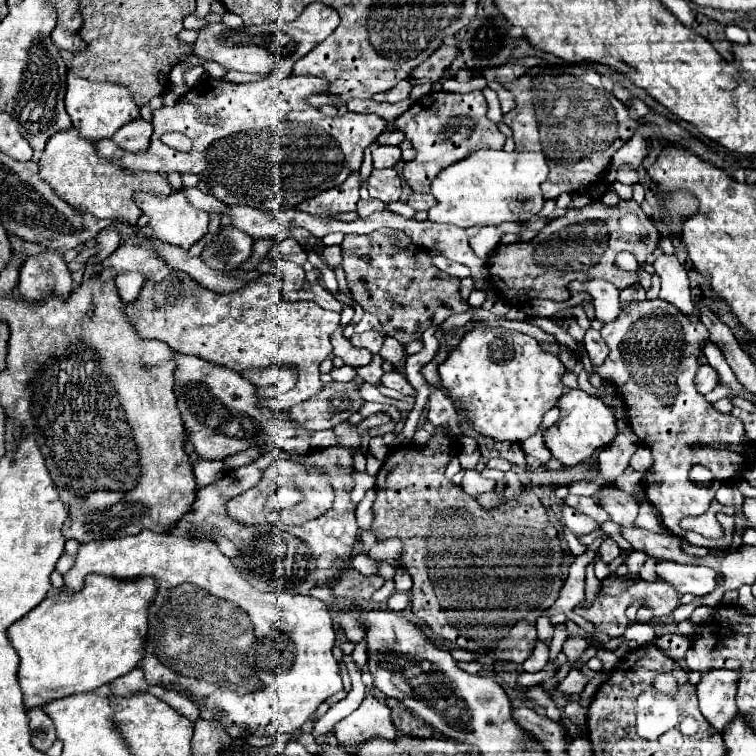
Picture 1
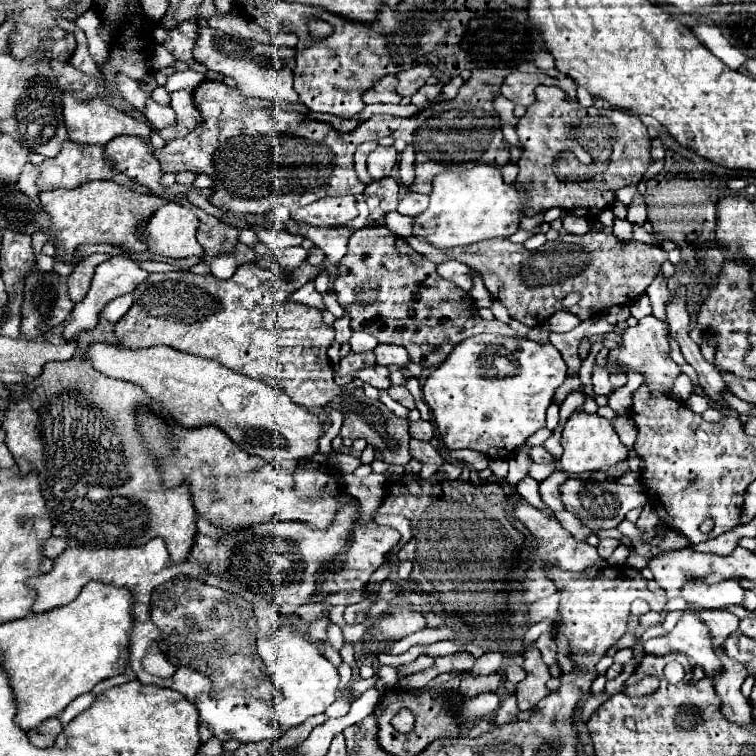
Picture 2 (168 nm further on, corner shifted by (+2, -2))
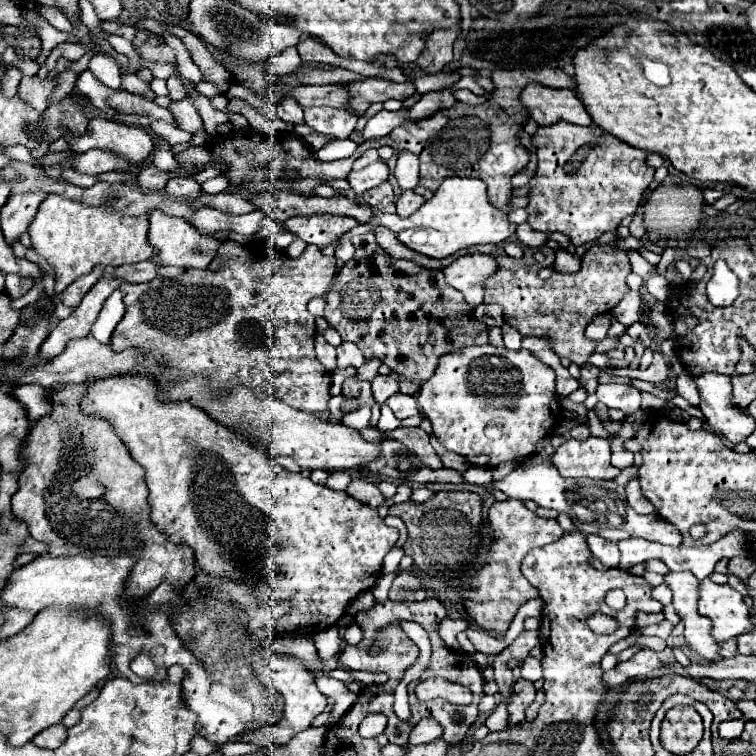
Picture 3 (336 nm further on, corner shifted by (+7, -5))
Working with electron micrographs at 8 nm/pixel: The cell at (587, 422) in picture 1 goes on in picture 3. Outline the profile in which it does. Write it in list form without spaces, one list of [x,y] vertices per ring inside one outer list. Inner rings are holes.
[[[596,436],[586,440],[564,440],[564,444],[556,448],[552,462],[566,478],[612,480],[620,474],[620,470],[610,462],[610,442]]]

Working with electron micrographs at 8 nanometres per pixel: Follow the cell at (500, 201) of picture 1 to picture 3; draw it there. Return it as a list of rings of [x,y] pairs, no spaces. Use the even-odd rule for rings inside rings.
[[[460,176],[444,178],[434,196],[426,200],[416,210],[416,214],[408,218],[390,214],[388,228],[396,234],[396,238],[402,244],[430,258],[446,258],[462,248],[478,244],[500,244],[506,238],[510,238],[516,230],[516,226],[508,222],[508,214],[492,206],[492,202],[488,200],[486,182],[482,178],[460,178]]]

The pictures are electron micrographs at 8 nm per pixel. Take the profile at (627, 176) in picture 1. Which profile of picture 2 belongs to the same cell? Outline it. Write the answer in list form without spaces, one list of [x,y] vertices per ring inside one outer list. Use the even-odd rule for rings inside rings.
[[[635,195],[635,201],[633,201],[633,205],[629,207],[627,221],[633,223],[633,225],[639,225],[639,227],[645,225],[645,221],[647,221],[647,207],[645,207],[645,203],[643,203],[643,197]]]

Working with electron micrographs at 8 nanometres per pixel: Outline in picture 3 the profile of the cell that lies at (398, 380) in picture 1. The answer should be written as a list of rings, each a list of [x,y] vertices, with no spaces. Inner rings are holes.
[[[394,394],[392,398],[388,398],[386,402],[390,406],[390,410],[396,414],[398,420],[408,418],[408,416],[416,416],[418,414],[418,404],[416,404],[416,396],[408,396],[408,394]]]

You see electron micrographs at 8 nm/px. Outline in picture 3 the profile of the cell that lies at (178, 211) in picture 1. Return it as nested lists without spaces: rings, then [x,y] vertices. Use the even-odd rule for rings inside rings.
[[[154,210],[150,214],[150,230],[148,230],[148,242],[158,250],[156,256],[152,256],[154,264],[170,264],[170,266],[178,266],[178,268],[206,268],[212,258],[218,252],[220,240],[216,238],[208,238],[204,234],[200,234],[192,224],[184,222],[182,218],[170,216],[162,210]]]

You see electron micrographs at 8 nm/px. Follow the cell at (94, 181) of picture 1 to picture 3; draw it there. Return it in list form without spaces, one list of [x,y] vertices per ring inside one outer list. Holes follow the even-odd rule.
[[[50,194],[38,208],[28,234],[34,250],[54,268],[56,292],[60,294],[82,274],[88,274],[96,264],[120,266],[148,260],[156,250],[148,244],[148,214],[124,216],[106,206],[88,206],[84,202]]]

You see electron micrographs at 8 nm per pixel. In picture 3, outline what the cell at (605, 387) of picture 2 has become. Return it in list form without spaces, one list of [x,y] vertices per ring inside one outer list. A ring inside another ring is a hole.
[[[600,384],[596,388],[596,396],[608,408],[618,408],[626,416],[640,410],[640,390],[626,384]]]

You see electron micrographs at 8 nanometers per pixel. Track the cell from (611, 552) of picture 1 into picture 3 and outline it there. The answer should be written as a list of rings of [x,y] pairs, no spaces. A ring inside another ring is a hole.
[[[588,534],[586,542],[588,542],[588,548],[590,548],[592,556],[598,558],[606,568],[616,568],[618,566],[620,552],[618,552],[618,546],[614,542],[608,542],[608,540],[604,540],[596,534]]]

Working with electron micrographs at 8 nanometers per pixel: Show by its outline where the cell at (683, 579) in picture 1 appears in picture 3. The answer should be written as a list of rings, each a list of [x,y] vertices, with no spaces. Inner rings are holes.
[[[710,578],[702,580],[702,616],[712,618],[716,642],[726,642],[754,628],[744,596],[728,584],[714,584]]]

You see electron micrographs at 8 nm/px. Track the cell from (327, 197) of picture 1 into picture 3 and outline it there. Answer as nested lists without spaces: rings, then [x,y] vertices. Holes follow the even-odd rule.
[[[316,214],[316,216],[308,216],[308,218],[288,218],[284,222],[284,226],[298,234],[306,244],[314,244],[318,248],[324,248],[330,240],[334,240],[336,236],[342,236],[344,232],[348,232],[350,228],[356,226],[354,218],[348,216],[338,216],[338,214]]]

